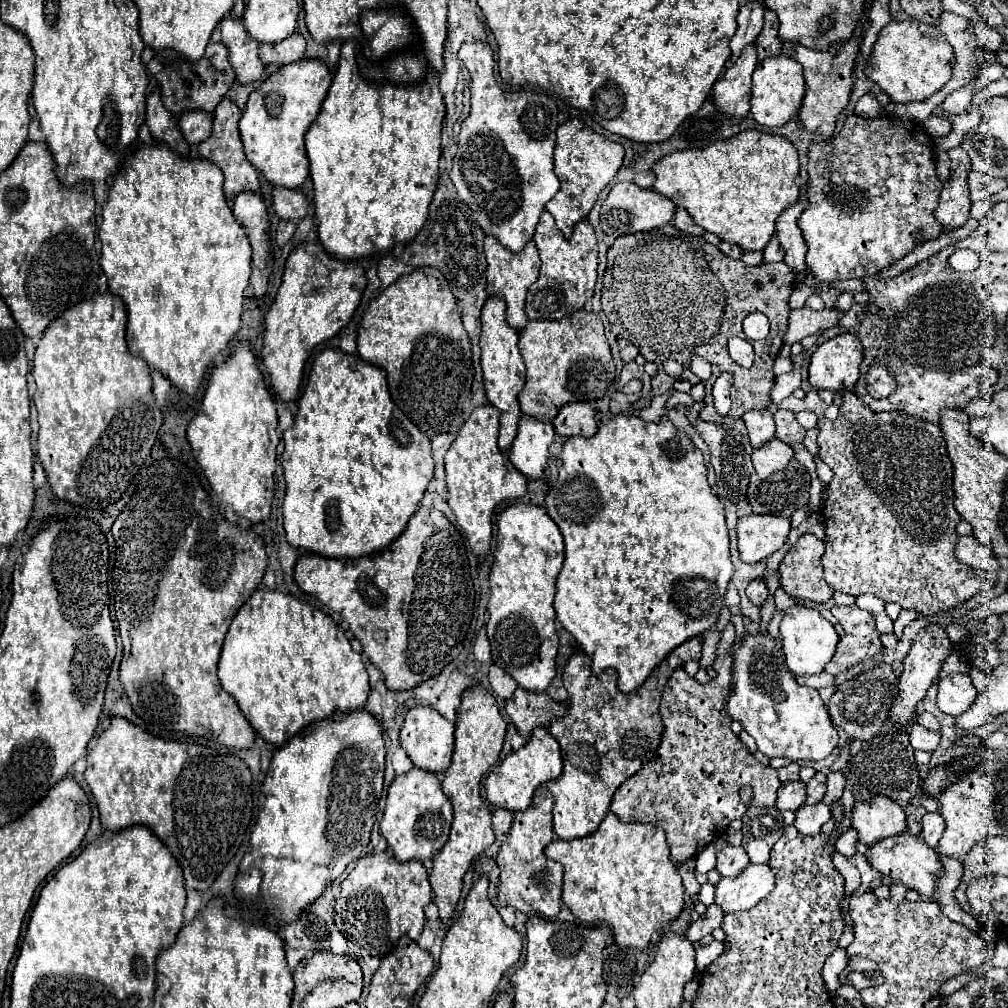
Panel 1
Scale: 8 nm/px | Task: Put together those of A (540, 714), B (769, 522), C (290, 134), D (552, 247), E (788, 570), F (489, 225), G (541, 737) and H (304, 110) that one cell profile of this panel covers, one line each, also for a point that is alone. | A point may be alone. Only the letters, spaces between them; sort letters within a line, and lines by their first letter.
A
B
C H
D
E
F
G

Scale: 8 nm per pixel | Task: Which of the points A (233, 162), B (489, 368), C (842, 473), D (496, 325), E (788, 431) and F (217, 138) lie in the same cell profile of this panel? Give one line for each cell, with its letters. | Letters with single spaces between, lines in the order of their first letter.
A F
B D
C
E

